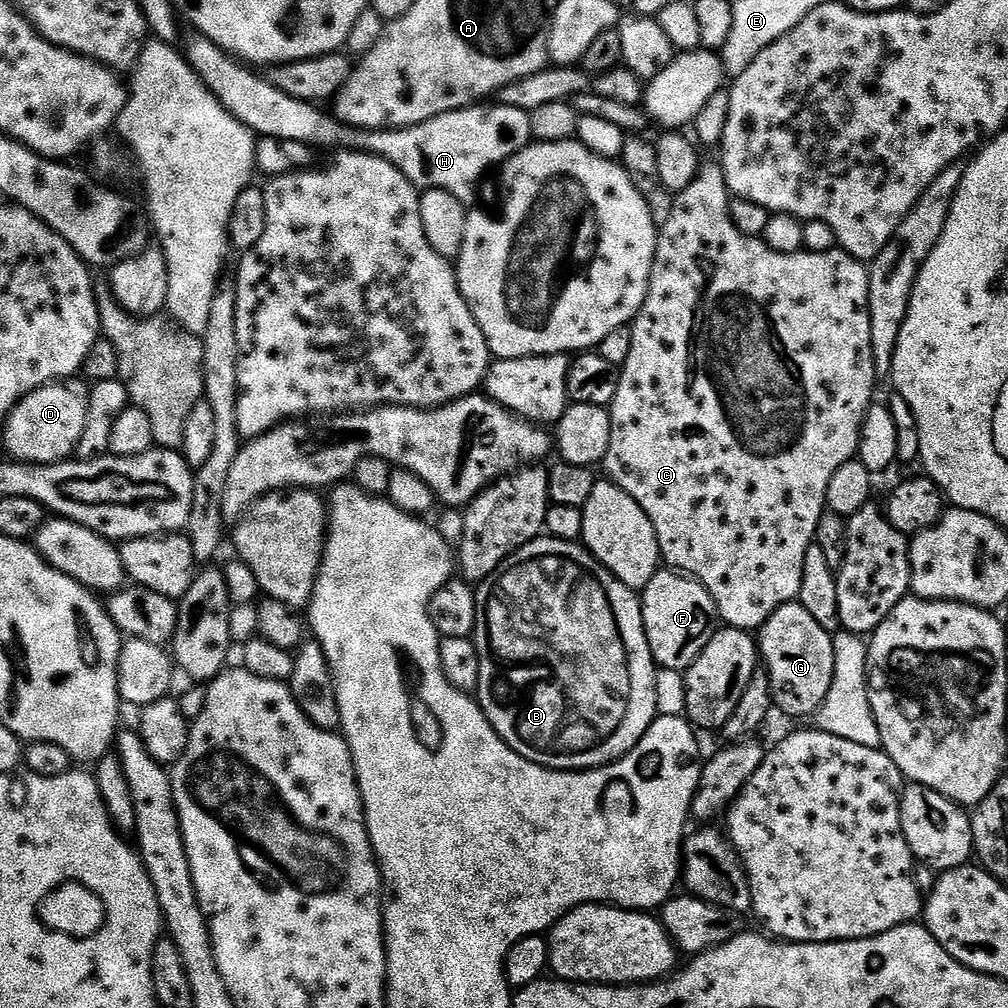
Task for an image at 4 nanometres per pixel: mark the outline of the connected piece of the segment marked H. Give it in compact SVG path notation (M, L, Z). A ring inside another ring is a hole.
M199 34L193 35L193 40L188 44L186 59L189 66L200 75L200 81L209 88L222 102L230 114L234 114L251 132L255 132L257 137L282 138L290 142L302 142L309 146L320 148L332 148L331 150L347 150L349 152L369 152L375 156L385 156L411 184L417 189L427 190L437 188L446 190L454 194L466 206L472 206L476 200L476 187L480 184L480 179L491 170L495 164L503 165L511 156L517 156L523 148L527 148L533 143L532 117L527 112L511 108L499 102L493 103L493 108L488 106L473 106L470 108L459 108L453 112L442 114L438 118L430 118L418 126L409 128L392 128L389 130L369 130L367 128L351 128L343 120L337 120L335 115L323 112L323 107L315 104L307 104L298 98L290 98L290 94L282 94L278 86L274 86L263 75L255 76L251 67L245 66L235 56L228 55L224 49L219 48L213 40Z

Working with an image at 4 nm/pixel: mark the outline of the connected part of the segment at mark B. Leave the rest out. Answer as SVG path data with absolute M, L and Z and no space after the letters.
M537 538L519 548L495 577L494 583L496 585L488 596L488 609L485 612L483 609L482 612L482 624L483 627L484 624L488 627L488 652L492 655L492 668L496 671L496 676L490 677L489 680L487 677L488 693L482 698L479 697L478 703L484 709L496 733L514 751L528 760L547 768L559 768L562 772L603 768L605 764L613 764L614 761L633 752L658 715L656 711L658 665L656 659L652 657L650 642L646 638L641 597L633 589L626 587L609 568L603 568L583 543L551 538Z

